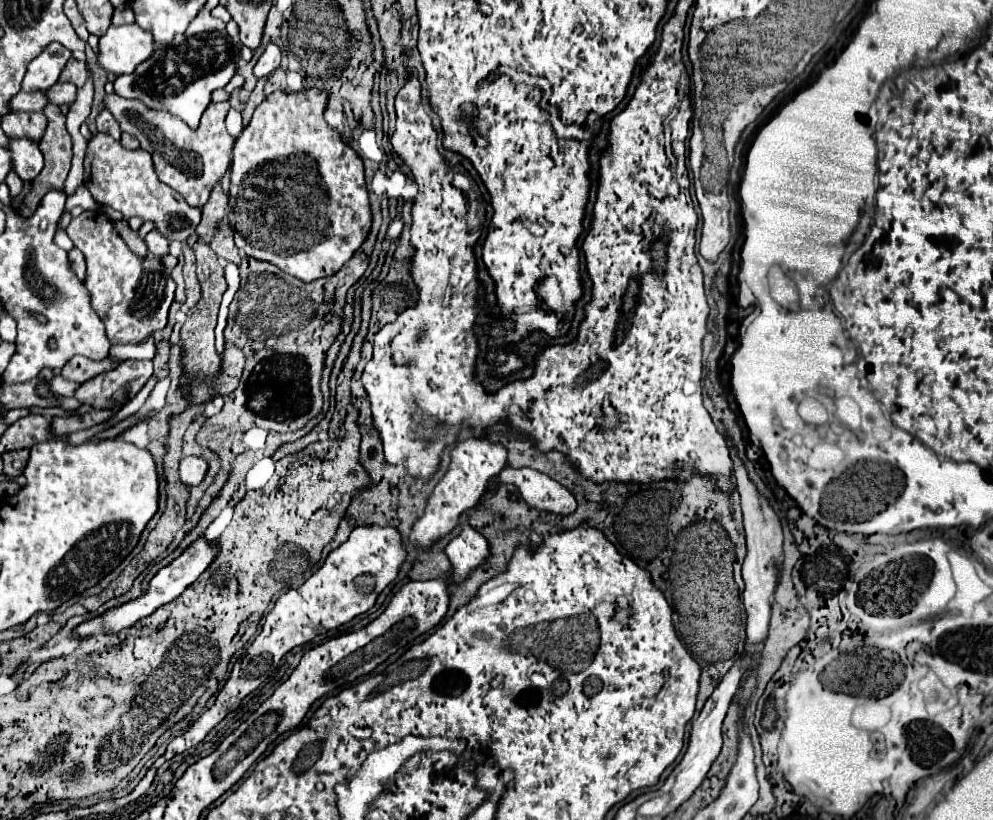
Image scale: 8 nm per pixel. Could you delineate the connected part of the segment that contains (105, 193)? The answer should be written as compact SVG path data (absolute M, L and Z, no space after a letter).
M98 132L88 142L88 150L86 150L88 164L96 152L104 152L104 156L102 156L102 162L106 166L104 182L90 184L90 170L88 170L86 178L84 178L84 186L92 192L92 196L98 204L118 210L126 220L132 216L138 216L142 222L152 222L156 226L156 230L160 230L160 234L164 234L164 238L168 238L168 242L174 242L174 240L184 242L184 240L188 240L190 234L194 234L194 230L200 222L200 208L188 206L188 202L184 202L184 198L180 198L170 186L164 186L164 182L160 182L156 168L152 166L152 156L146 150L142 150L142 148L126 150L112 136Z

